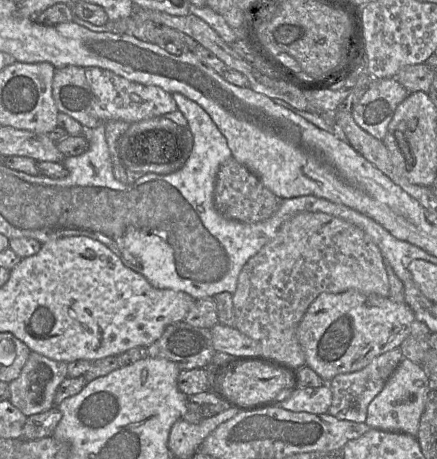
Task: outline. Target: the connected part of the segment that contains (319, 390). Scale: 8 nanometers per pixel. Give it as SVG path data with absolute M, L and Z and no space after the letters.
M324 384L320 387L297 388L287 400L283 401L277 406L293 412L324 414L328 412L332 404L332 400L332 389L329 384Z

